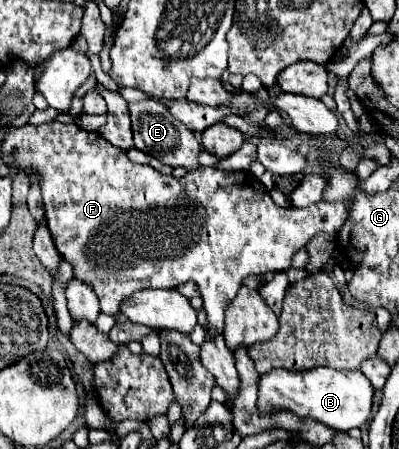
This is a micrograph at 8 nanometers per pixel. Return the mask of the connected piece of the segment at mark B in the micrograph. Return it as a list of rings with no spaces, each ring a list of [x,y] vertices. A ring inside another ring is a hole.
[[[314,367],[312,371],[288,371],[272,369],[260,375],[258,383],[258,411],[264,415],[274,415],[280,411],[290,411],[298,417],[310,417],[324,423],[336,431],[348,431],[352,427],[362,427],[370,419],[374,389],[362,371],[336,371],[330,367]]]

